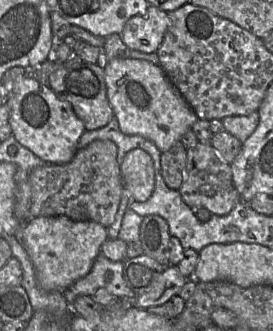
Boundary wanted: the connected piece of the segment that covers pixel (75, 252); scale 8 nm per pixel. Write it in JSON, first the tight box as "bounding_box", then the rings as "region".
{"bounding_box":[22,216,107,291],"region":[[[40,216],[26,223],[22,246],[34,266],[41,287],[47,291],[65,291],[90,272],[107,239],[107,228],[95,221],[76,221],[67,216]]]}

